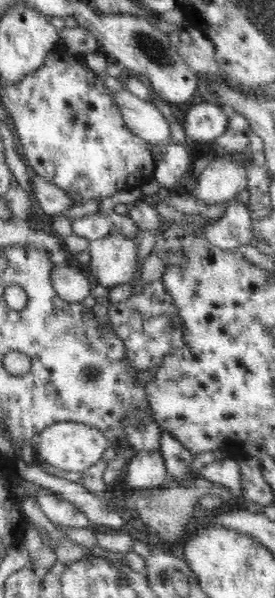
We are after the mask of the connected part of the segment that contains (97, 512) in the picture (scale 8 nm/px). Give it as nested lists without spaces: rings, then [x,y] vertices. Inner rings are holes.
[[[18,458],[16,463],[17,472],[22,479],[33,481],[72,502],[82,514],[88,516],[91,524],[110,527],[112,531],[118,530],[125,524],[125,518],[121,518],[116,511],[109,511],[108,505],[90,493],[81,483],[50,475],[35,461],[29,465],[22,458]]]

